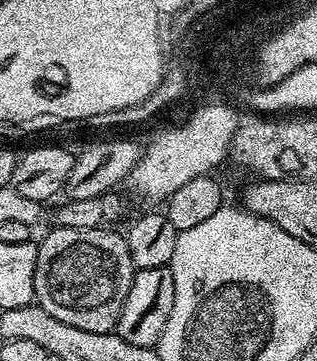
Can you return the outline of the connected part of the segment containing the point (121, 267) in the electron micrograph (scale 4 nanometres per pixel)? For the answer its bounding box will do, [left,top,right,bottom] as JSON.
[35,226,135,334]

